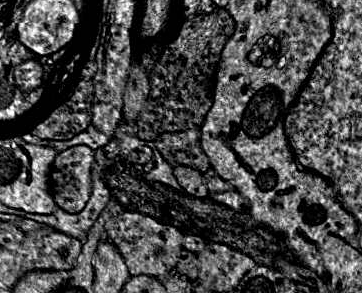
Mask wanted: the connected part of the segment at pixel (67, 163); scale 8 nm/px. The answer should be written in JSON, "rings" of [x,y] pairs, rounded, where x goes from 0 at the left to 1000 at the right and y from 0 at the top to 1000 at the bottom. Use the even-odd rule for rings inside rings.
{"rings":[[[213,495],[160,522],[146,549],[135,635],[155,700],[191,730],[229,717],[251,666],[260,515]]]}

